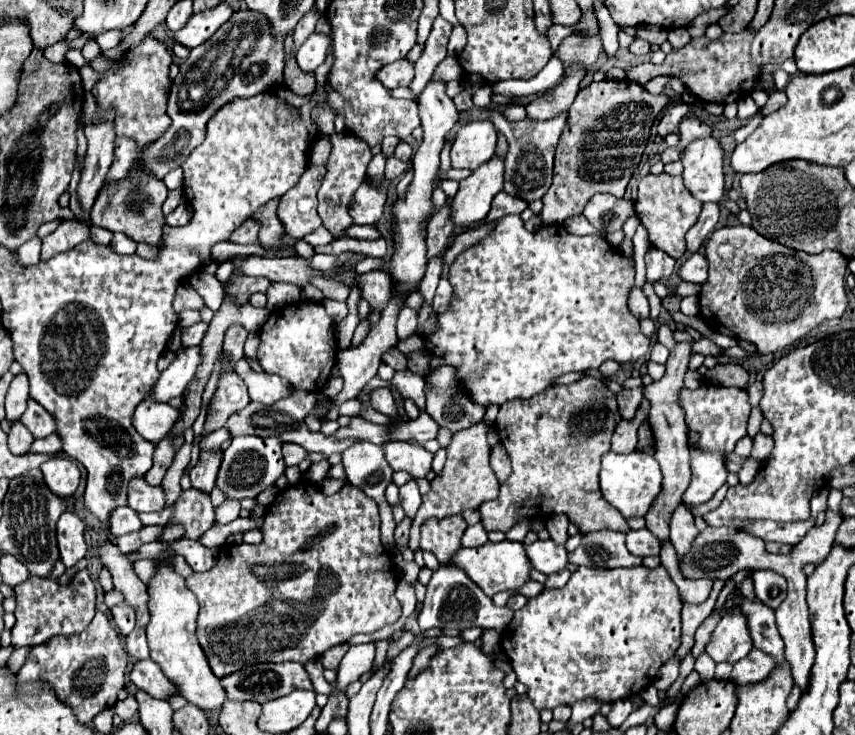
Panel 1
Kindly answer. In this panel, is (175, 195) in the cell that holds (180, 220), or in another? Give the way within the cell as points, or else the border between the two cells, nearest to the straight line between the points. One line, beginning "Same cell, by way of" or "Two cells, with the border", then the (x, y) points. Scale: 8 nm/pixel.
Two cells, with the border (165, 215), (171, 214), (180, 204), (186, 202)

